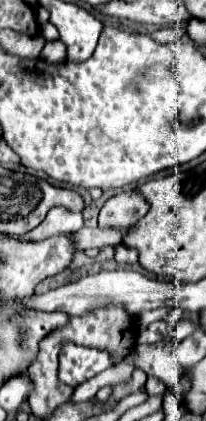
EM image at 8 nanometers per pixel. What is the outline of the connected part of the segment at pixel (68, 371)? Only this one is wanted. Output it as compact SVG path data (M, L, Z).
M62 342L58 378L60 378L60 382L76 388L82 382L104 372L106 368L120 364L122 360L124 358L114 360L108 350L86 348L86 346L80 346L80 344L74 344L74 342Z

